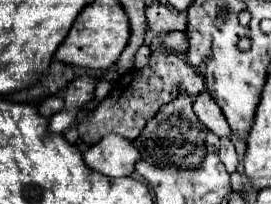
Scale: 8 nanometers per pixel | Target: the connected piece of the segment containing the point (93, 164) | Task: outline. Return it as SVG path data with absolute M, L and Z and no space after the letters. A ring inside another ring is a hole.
M108 134L88 152L84 152L84 160L92 170L108 178L118 178L130 176L134 172L134 166L140 160L140 152L130 140Z

